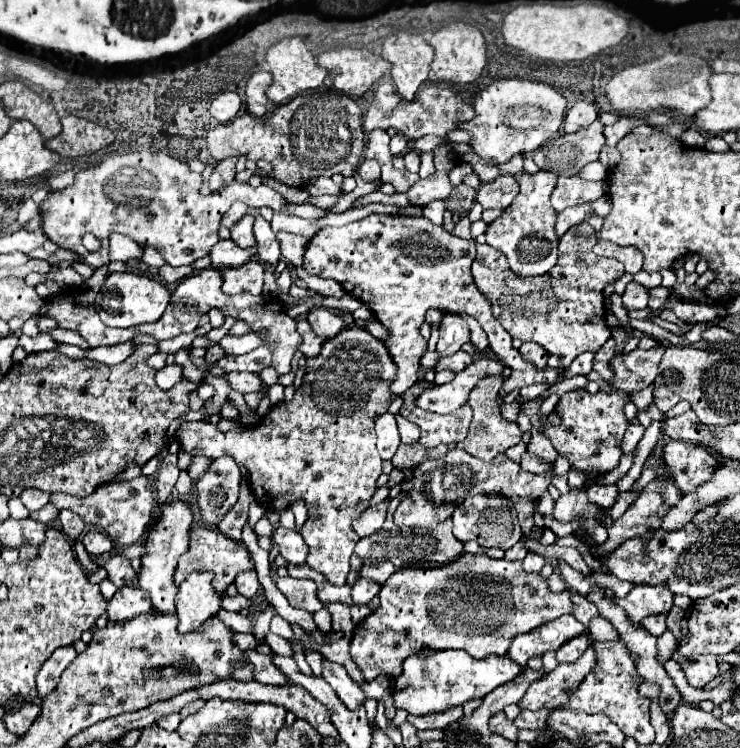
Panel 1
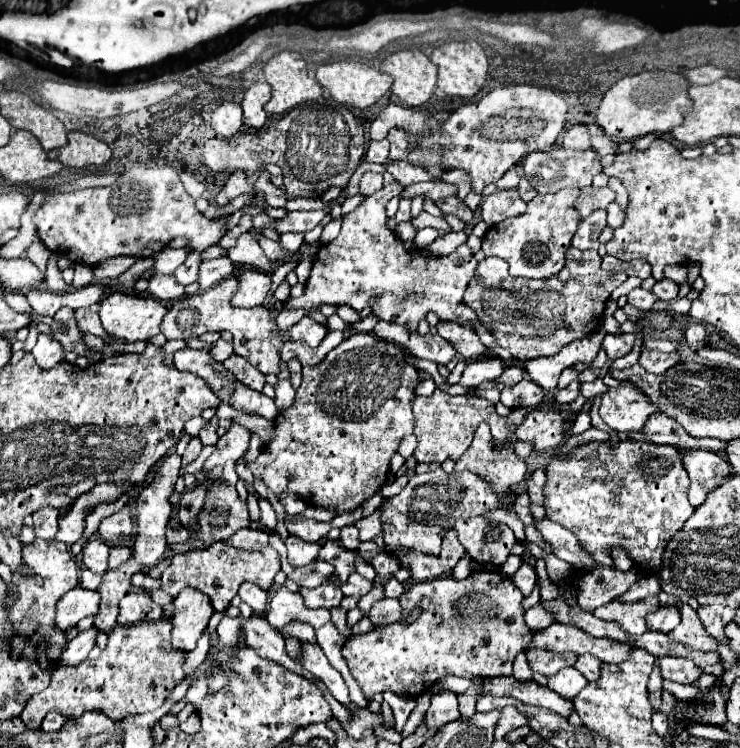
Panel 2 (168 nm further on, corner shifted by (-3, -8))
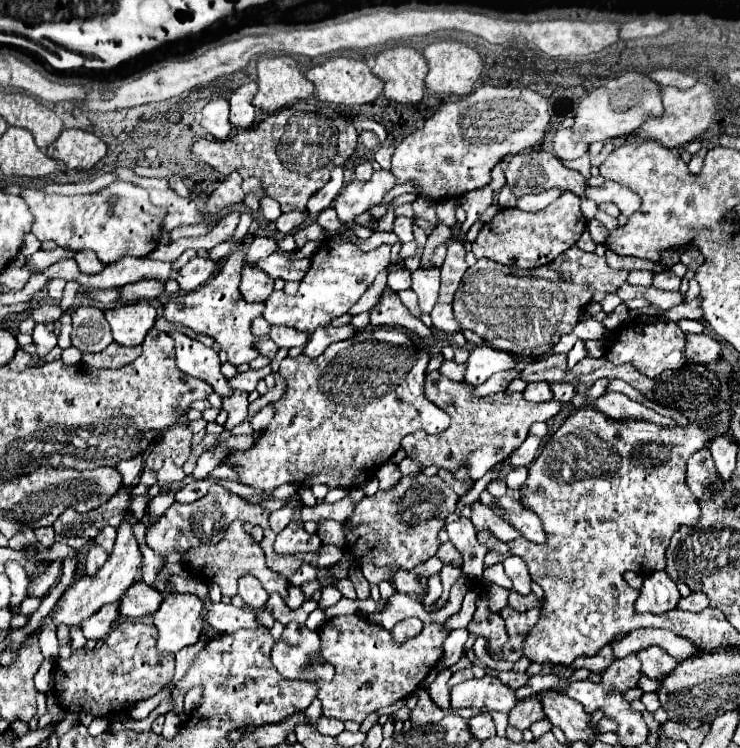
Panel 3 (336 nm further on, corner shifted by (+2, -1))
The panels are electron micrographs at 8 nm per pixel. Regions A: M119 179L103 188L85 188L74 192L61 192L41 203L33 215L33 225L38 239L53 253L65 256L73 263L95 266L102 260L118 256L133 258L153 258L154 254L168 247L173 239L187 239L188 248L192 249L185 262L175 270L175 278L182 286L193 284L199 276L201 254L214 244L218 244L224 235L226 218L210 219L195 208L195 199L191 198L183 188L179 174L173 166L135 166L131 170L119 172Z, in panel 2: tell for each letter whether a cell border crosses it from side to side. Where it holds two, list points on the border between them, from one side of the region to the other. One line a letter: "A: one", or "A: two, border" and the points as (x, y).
A: one

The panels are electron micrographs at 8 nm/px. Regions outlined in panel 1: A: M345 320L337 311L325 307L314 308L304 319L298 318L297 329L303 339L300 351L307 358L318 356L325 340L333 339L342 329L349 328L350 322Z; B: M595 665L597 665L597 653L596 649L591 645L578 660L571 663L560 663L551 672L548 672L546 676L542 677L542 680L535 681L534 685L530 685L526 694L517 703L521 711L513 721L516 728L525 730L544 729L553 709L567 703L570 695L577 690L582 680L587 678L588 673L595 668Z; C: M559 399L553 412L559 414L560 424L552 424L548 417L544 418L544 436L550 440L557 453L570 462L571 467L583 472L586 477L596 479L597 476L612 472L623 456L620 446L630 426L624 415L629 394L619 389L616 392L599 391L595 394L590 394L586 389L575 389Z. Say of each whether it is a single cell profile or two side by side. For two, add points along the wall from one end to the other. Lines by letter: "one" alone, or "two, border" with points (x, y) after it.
A: two, border (304, 318), (311, 329), (325, 339)
B: two, border (552, 709), (543, 706), (539, 710), (521, 710)
C: one

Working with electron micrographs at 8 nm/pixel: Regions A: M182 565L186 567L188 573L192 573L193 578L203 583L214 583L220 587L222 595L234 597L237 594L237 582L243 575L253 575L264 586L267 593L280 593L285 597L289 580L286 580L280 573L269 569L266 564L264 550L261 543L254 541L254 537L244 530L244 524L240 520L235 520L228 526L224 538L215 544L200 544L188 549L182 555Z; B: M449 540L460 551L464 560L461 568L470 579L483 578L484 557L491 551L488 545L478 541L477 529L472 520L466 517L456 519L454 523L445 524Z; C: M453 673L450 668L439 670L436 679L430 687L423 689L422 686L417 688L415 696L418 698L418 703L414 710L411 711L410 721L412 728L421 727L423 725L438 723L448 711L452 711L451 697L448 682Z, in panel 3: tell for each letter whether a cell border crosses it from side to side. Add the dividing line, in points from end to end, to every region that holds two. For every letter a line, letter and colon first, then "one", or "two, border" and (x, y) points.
A: one
B: one
C: two, border (427, 689), (429, 698), (439, 708), (447, 711)

